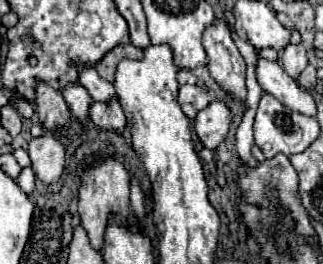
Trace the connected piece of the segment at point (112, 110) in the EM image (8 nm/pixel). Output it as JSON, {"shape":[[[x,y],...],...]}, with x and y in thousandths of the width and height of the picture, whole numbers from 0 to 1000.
{"shape":[[[350,375],[344,390],[288,390],[282,458],[307,489],[331,489],[331,496],[356,496],[356,504],[381,504],[381,489],[393,481],[387,428],[362,375]]]}

